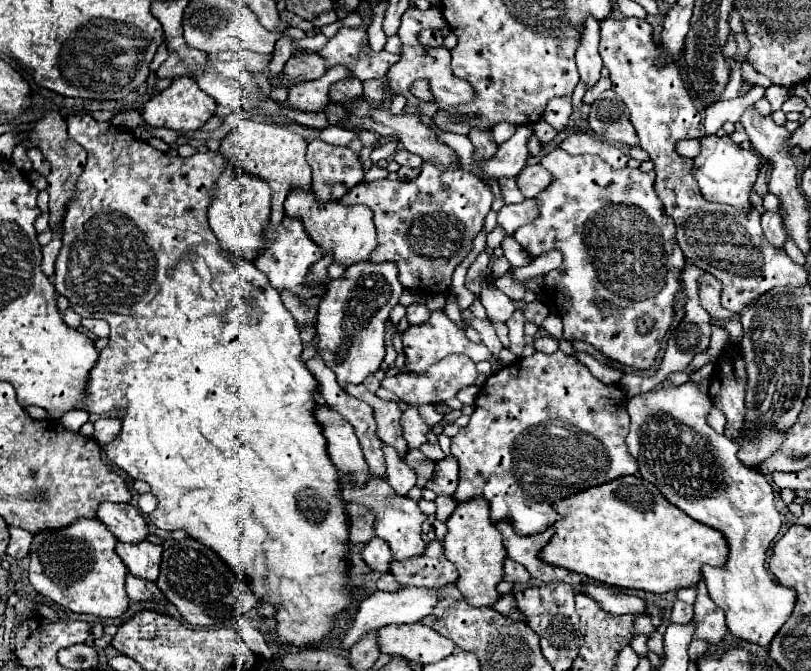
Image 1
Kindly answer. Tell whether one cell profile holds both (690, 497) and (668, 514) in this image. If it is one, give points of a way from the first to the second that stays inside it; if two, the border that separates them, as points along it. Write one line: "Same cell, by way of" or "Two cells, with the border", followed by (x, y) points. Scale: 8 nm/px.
Two cells, with the border (647, 481), (660, 490), (665, 500), (670, 501), (672, 505), (684, 511), (686, 515), (695, 519), (698, 523), (703, 523), (715, 529)

